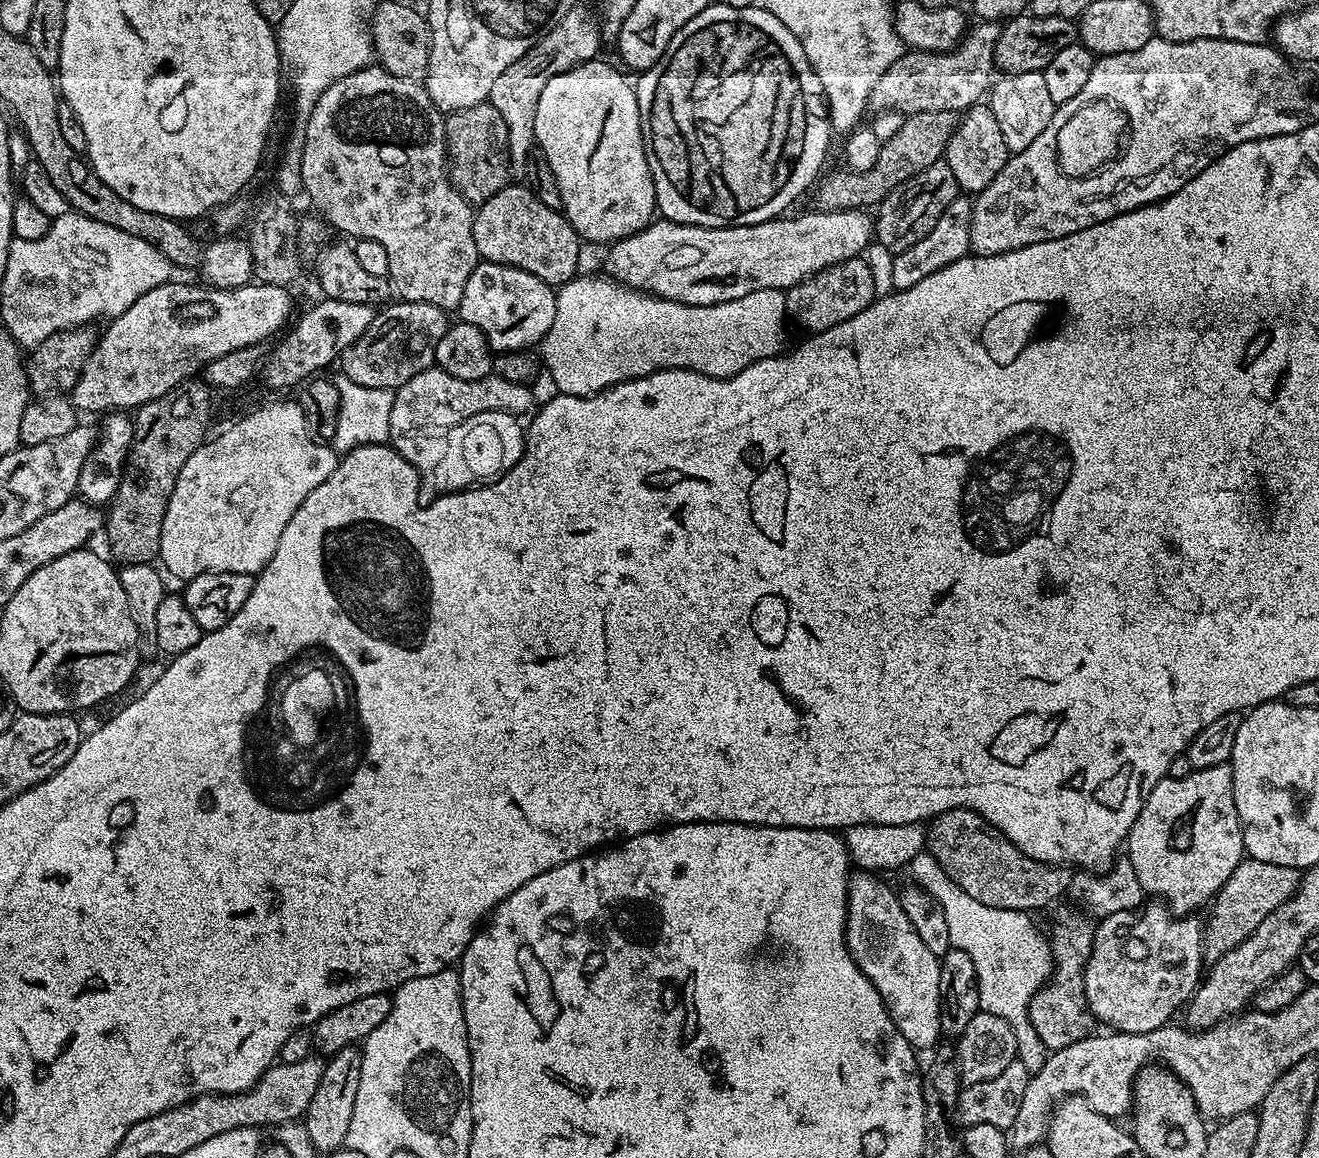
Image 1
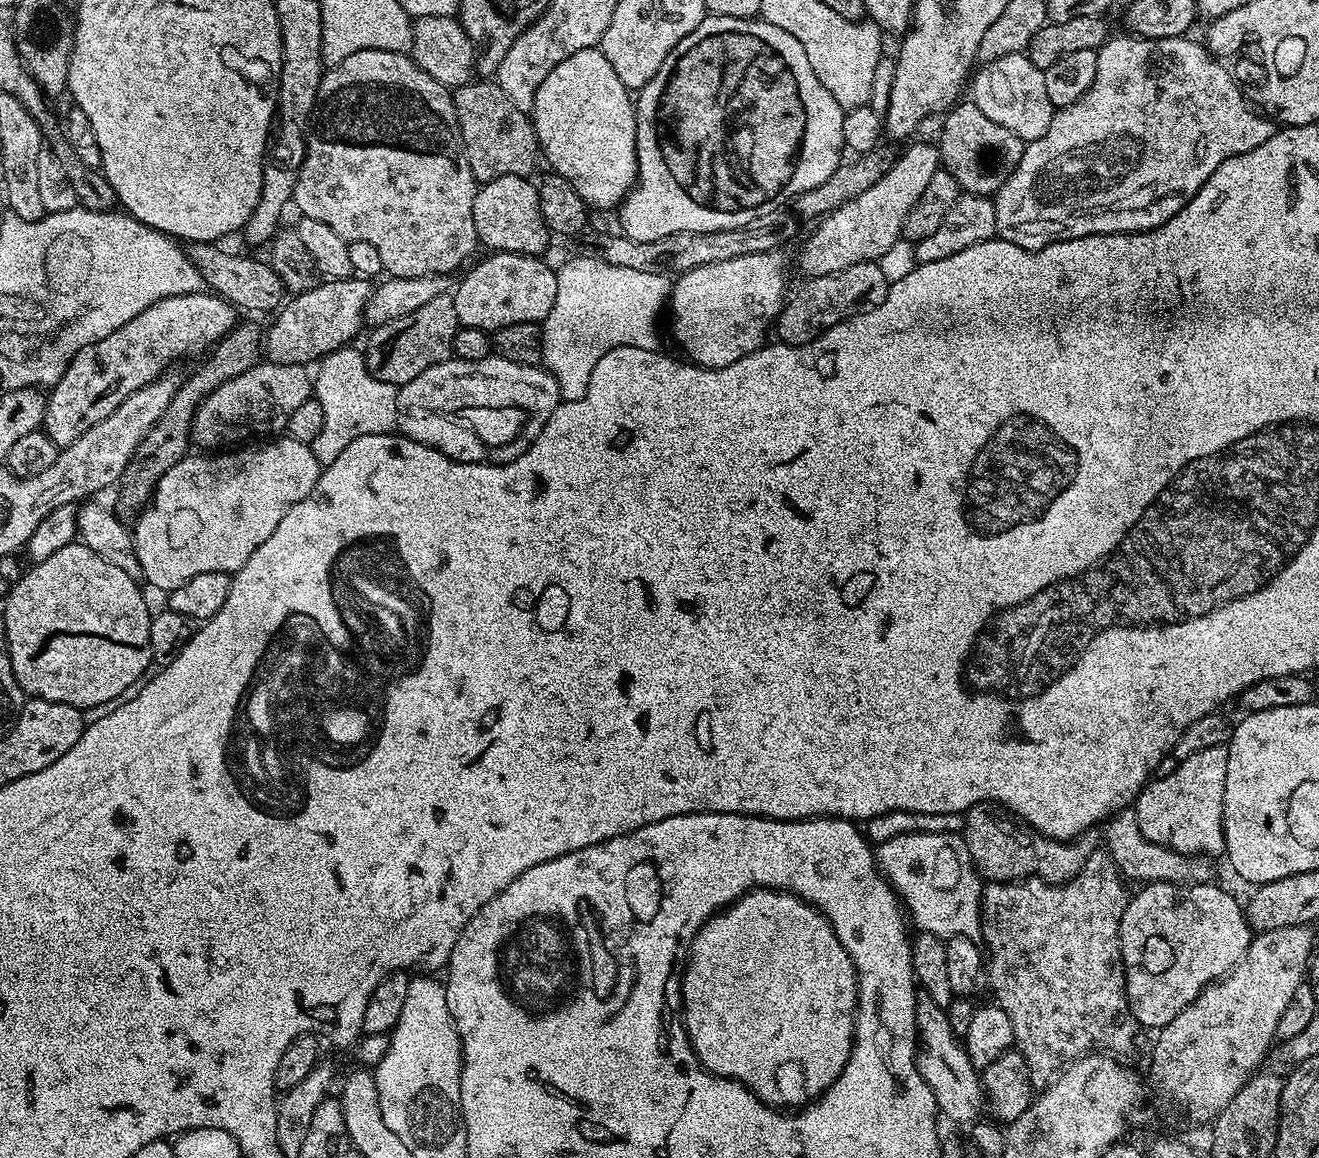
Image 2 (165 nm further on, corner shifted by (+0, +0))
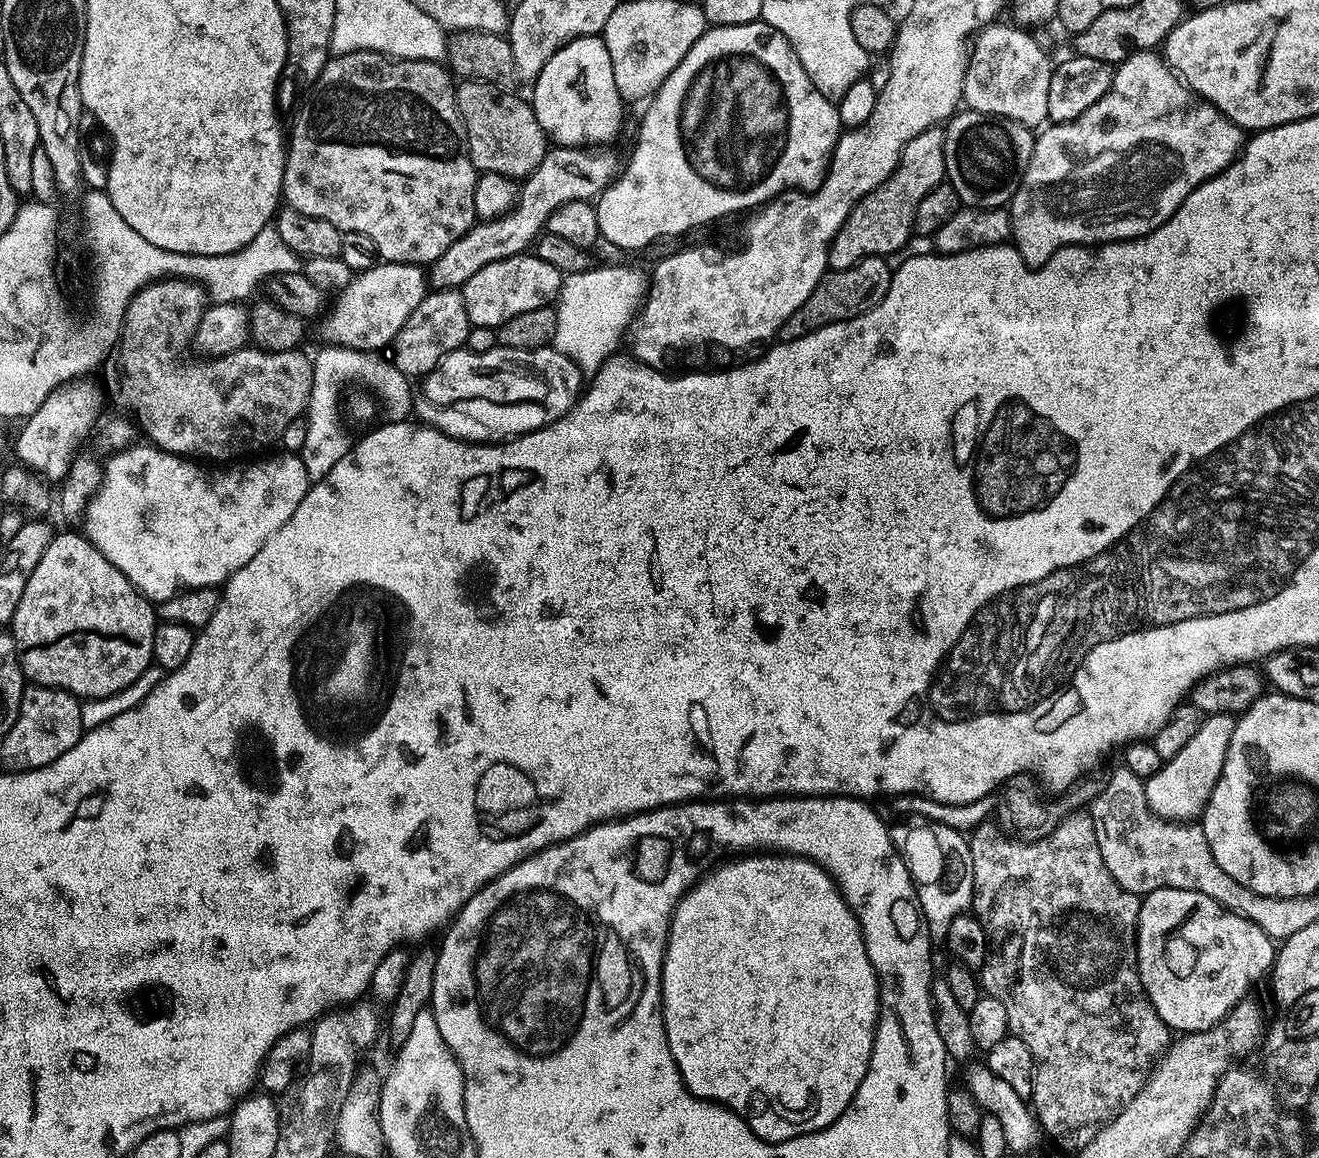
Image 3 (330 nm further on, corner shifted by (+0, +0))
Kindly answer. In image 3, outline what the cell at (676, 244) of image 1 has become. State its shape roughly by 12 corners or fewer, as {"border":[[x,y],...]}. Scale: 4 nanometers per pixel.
{"border":[[944,128],[900,151],[832,240],[830,264],[891,257],[918,202],[945,183]]}

